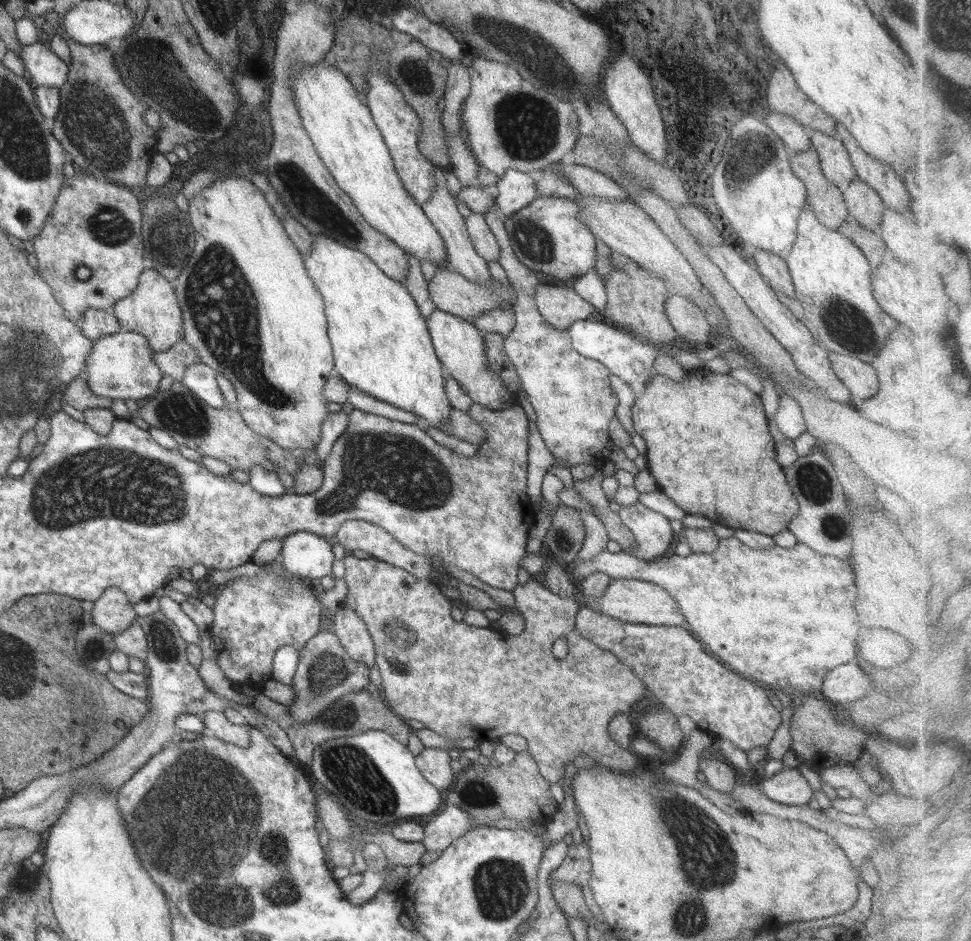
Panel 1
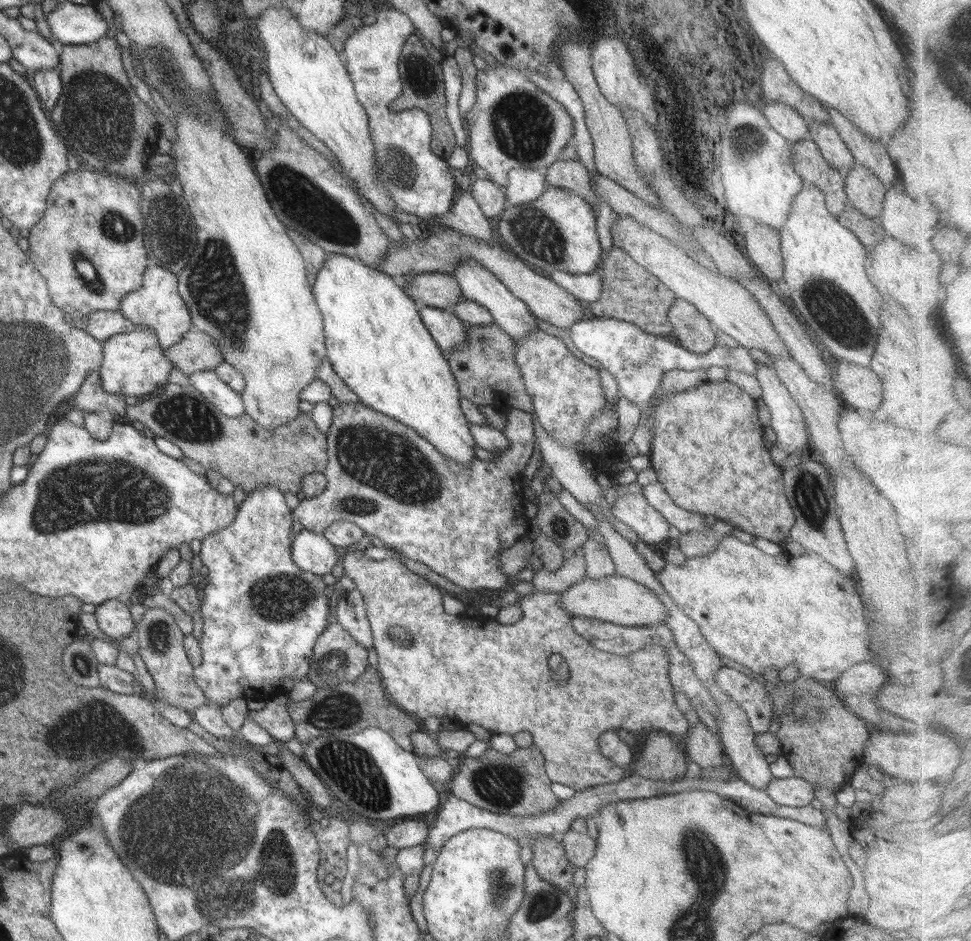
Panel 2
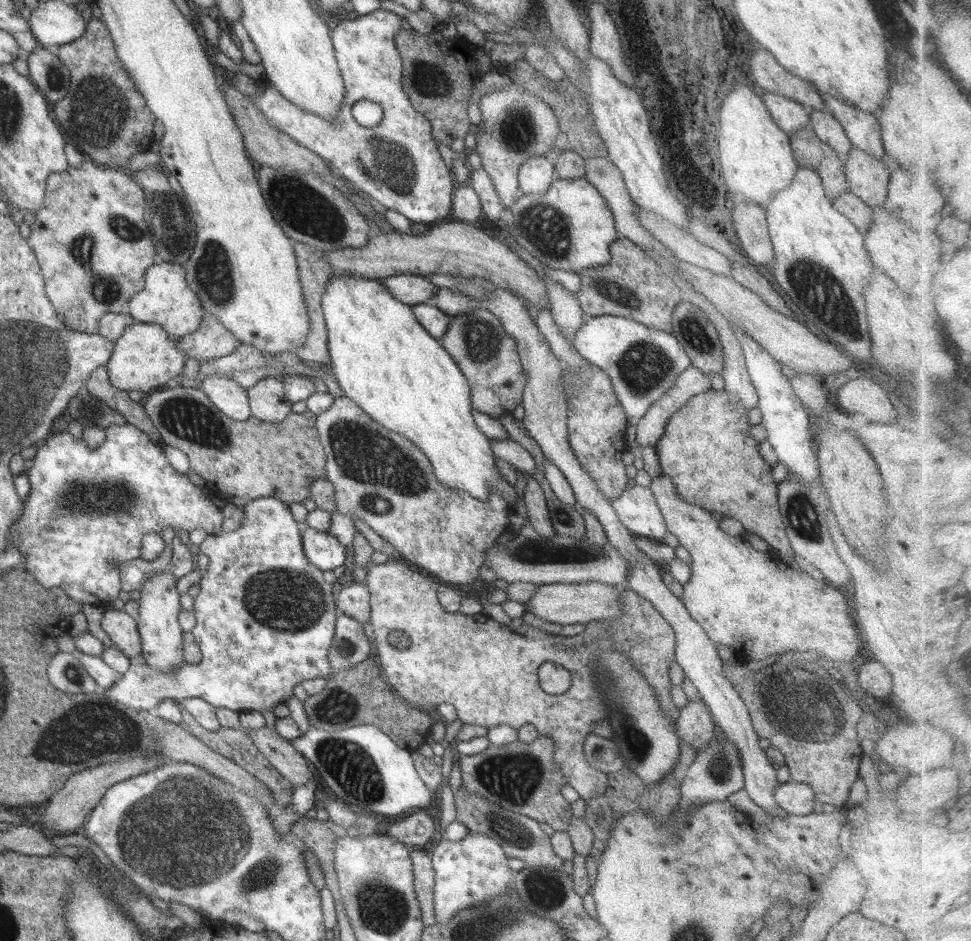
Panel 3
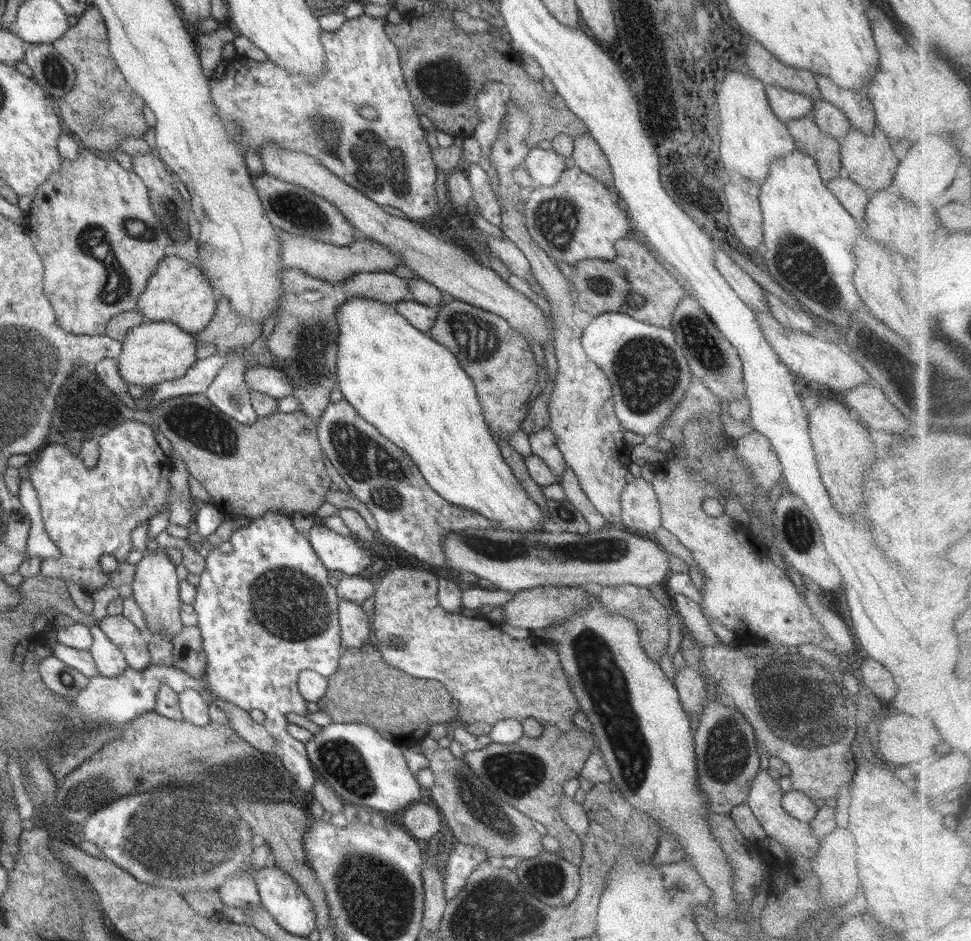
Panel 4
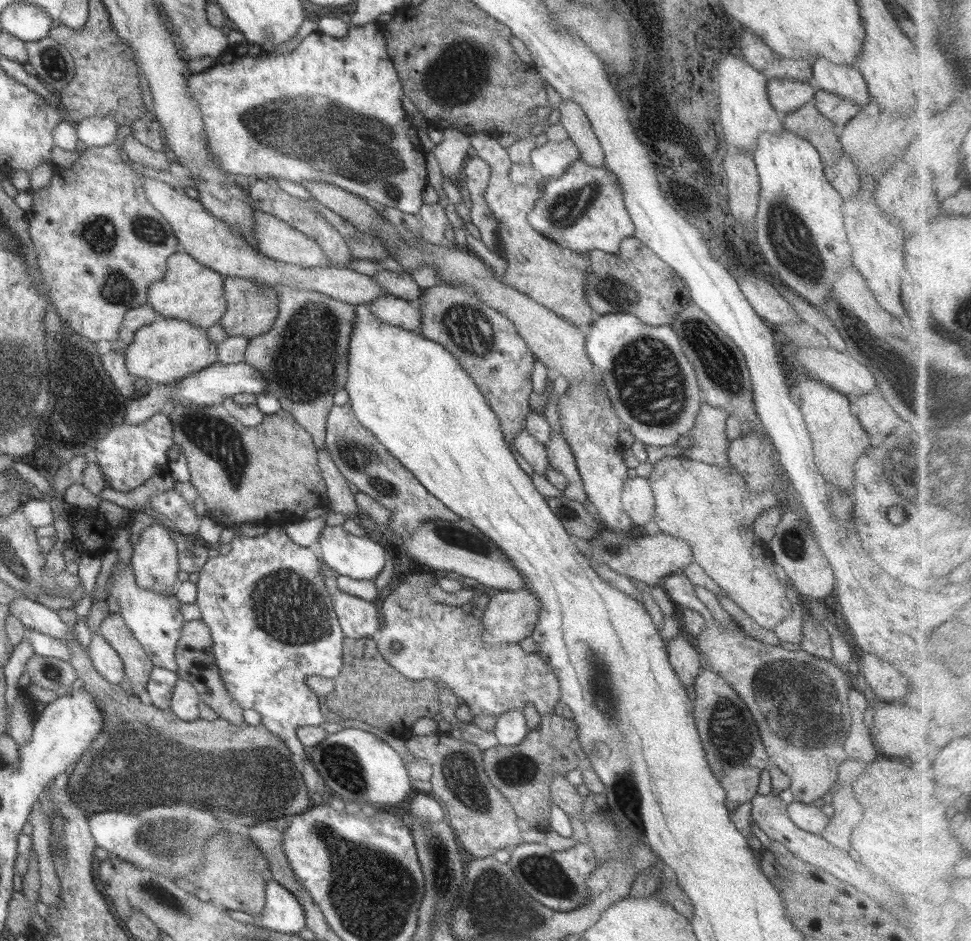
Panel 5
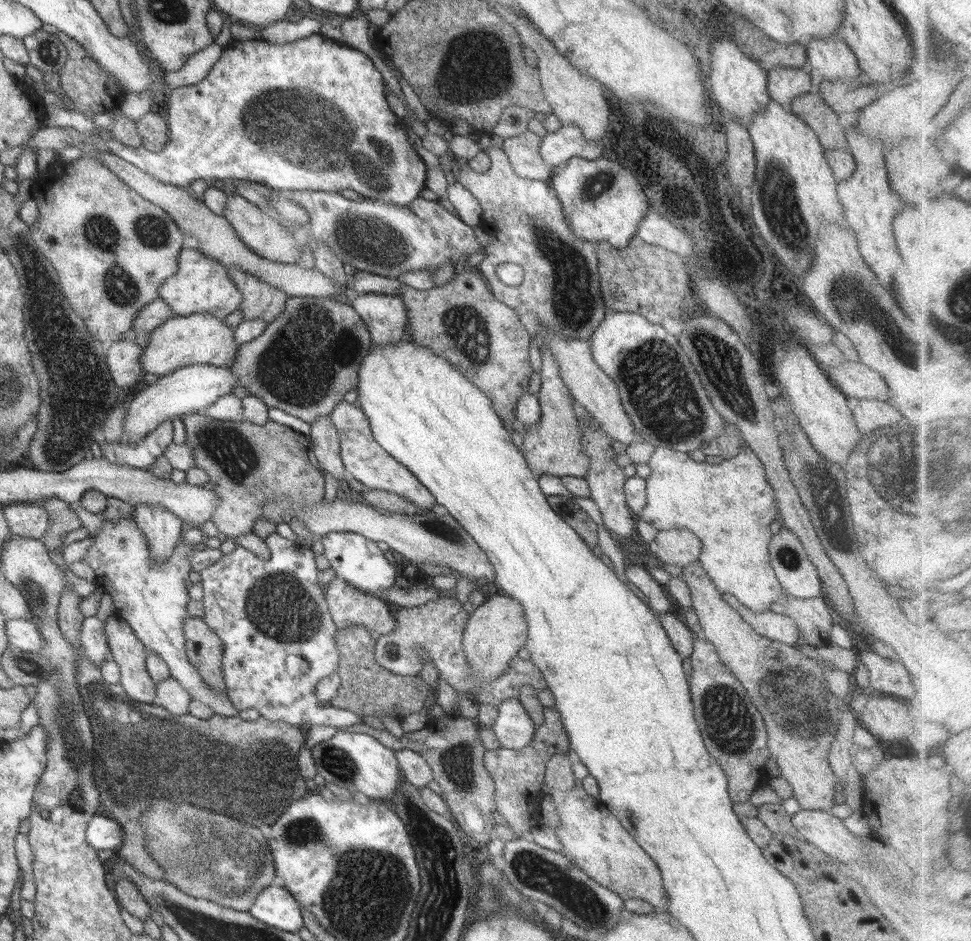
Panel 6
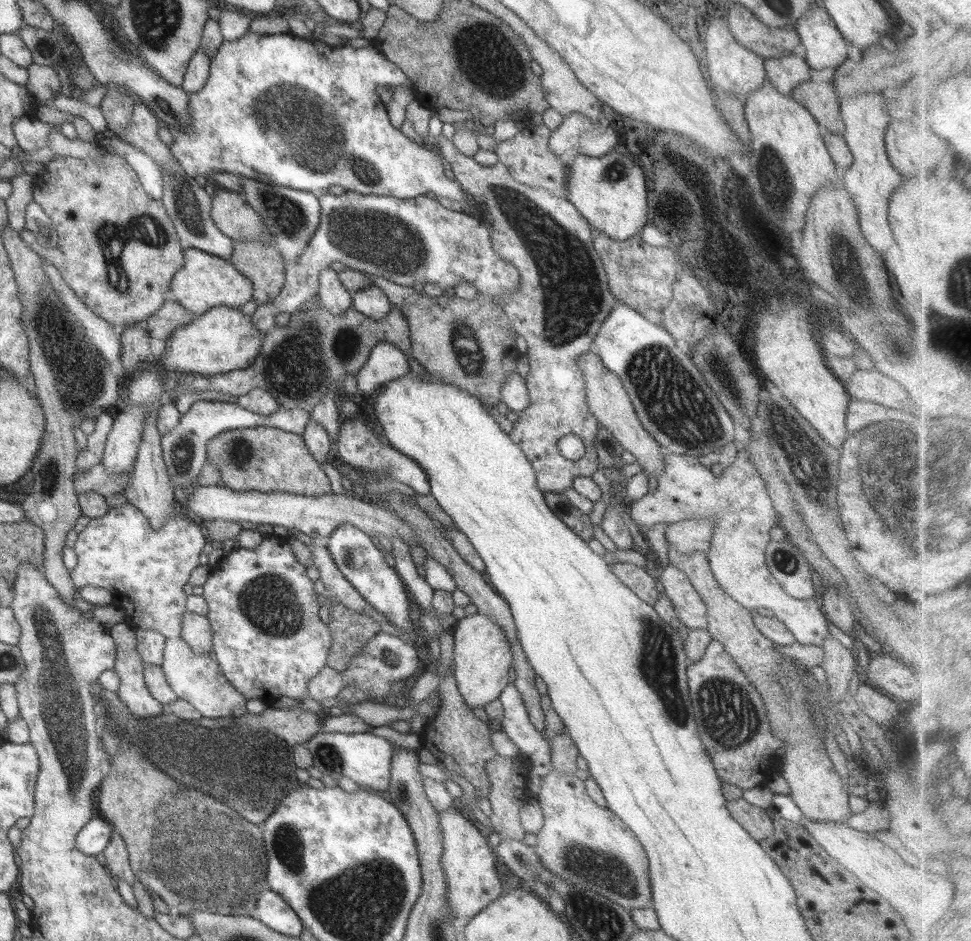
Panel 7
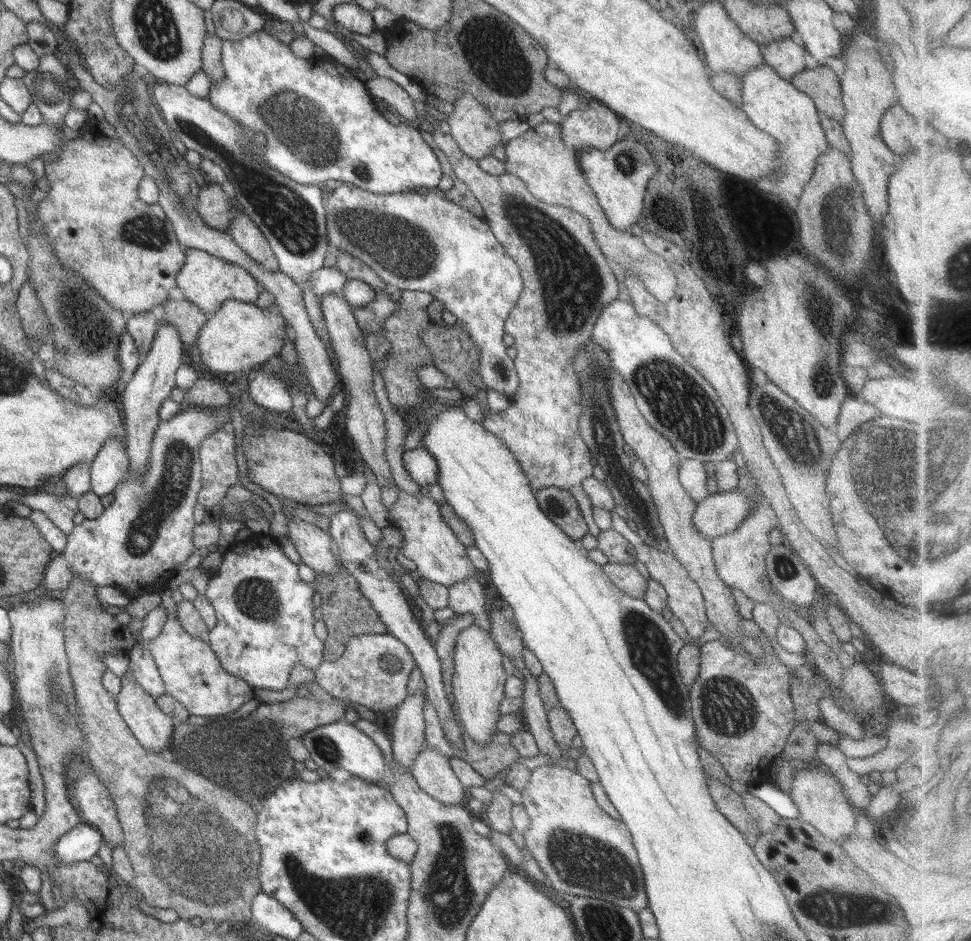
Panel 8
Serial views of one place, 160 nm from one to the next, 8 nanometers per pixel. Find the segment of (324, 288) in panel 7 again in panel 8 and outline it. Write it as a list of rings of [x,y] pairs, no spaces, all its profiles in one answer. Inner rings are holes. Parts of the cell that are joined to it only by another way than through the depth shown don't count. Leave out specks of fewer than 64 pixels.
[[[330,293],[321,297],[321,309],[327,324],[329,339],[334,345],[334,356],[338,361],[337,373],[340,374],[342,391],[346,393],[346,432],[354,442],[354,446],[363,461],[376,476],[380,487],[395,482],[386,452],[386,417],[380,408],[378,398],[374,394],[372,382],[373,361],[364,345],[364,335],[358,326],[356,317],[347,300],[341,294]]]

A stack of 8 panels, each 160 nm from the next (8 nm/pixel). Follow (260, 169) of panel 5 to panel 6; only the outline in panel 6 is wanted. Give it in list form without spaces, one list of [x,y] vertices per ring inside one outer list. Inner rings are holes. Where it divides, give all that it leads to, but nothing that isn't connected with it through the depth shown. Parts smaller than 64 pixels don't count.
[[[320,33],[311,34],[306,38],[296,40],[290,44],[281,44],[276,46],[270,44],[261,38],[258,40],[233,40],[227,46],[214,64],[208,76],[204,80],[200,80],[194,86],[182,86],[181,88],[173,89],[168,96],[168,104],[163,109],[165,120],[169,126],[171,133],[170,142],[164,149],[158,153],[152,153],[143,147],[132,148],[125,146],[112,138],[110,142],[105,142],[109,152],[123,158],[130,164],[143,170],[153,179],[160,182],[186,188],[194,180],[211,181],[219,179],[220,181],[235,179],[239,181],[247,180],[265,184],[278,191],[286,191],[291,194],[298,195],[302,191],[322,190],[322,192],[339,193],[345,188],[350,188],[354,192],[380,200],[386,204],[395,204],[396,206],[409,206],[418,201],[420,192],[425,188],[426,182],[426,165],[422,158],[416,153],[416,150],[410,146],[408,136],[406,136],[405,124],[402,119],[399,119],[392,110],[390,110],[384,93],[385,81],[382,74],[378,72],[372,60],[360,50],[352,48],[346,44],[340,44],[333,41]]]

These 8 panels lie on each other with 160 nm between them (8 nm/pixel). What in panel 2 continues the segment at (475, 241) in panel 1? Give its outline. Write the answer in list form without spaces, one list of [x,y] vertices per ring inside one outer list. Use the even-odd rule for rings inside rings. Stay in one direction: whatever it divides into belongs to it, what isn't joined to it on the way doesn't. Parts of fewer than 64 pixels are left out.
[[[459,191],[450,204],[449,212],[442,216],[444,226],[458,231],[464,236],[477,238],[492,245],[492,226],[490,220],[483,213],[479,204],[469,191]]]

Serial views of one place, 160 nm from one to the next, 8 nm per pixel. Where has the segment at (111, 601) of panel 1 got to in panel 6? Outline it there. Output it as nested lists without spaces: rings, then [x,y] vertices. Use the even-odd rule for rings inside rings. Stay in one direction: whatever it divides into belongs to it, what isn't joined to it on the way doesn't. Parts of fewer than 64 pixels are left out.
[[[116,615],[106,620],[105,628],[110,654],[121,668],[119,685],[131,699],[158,704],[155,682],[145,667],[145,646],[136,639],[132,628]]]

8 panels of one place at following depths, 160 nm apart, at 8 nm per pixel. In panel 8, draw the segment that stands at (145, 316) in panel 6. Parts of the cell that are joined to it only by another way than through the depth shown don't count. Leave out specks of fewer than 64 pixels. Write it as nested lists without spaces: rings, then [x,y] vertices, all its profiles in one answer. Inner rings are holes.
[[[184,299],[168,300],[163,303],[164,315],[159,324],[173,324],[178,331],[180,340],[186,344],[194,344],[198,332],[211,313],[202,312],[195,304]]]

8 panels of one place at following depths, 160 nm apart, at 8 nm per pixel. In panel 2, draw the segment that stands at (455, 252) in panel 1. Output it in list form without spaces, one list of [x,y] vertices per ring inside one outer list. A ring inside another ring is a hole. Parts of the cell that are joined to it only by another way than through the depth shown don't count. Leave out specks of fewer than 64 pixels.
[[[464,259],[460,261],[452,272],[464,299],[480,304],[490,311],[496,323],[504,332],[507,332],[514,340],[529,335],[534,329],[538,329],[536,319],[532,317],[527,304],[520,300],[510,289],[492,274],[476,259]]]

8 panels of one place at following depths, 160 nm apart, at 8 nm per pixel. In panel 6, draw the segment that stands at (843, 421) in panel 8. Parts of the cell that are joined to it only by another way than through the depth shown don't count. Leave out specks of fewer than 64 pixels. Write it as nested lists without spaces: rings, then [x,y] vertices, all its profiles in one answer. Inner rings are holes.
[[[847,398],[850,410],[856,418],[860,432],[872,432],[878,428],[904,422],[904,416],[882,400],[856,400]]]

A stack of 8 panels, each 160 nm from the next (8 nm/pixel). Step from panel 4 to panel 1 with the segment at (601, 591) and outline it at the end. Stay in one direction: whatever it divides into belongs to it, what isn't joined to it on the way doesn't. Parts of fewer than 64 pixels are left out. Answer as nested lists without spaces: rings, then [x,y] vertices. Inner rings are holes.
[[[350,553],[343,561],[346,567],[343,578],[348,585],[348,596],[343,605],[353,608],[368,628],[375,644],[375,663],[383,678],[381,688],[384,701],[404,720],[418,720],[446,738],[470,736],[481,742],[493,741],[505,734],[523,736],[541,775],[551,785],[564,777],[564,766],[580,752],[588,754],[596,763],[621,773],[632,773],[638,768],[636,753],[628,752],[612,740],[609,722],[616,713],[626,713],[631,719],[629,712],[636,704],[644,704],[644,699],[656,700],[635,672],[622,664],[617,656],[578,635],[575,619],[580,610],[579,598],[554,595],[533,578],[526,584],[518,584],[511,592],[515,607],[525,619],[525,626],[520,635],[512,636],[501,630],[477,628],[454,620],[450,612],[454,603],[447,592],[432,581],[418,579],[380,560],[362,560]],[[556,638],[566,638],[568,642],[568,655],[563,659],[552,654],[552,643]]]

